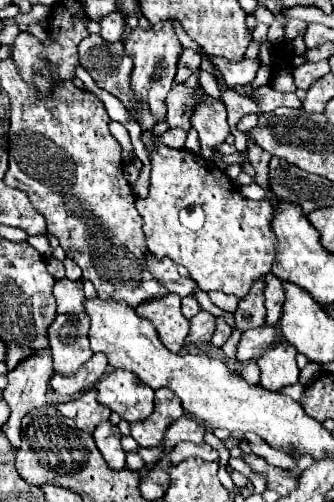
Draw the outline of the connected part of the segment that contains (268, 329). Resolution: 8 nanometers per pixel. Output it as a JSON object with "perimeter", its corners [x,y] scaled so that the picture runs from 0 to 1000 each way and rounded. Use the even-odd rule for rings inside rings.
{"perimeter":[[[778,647],[760,655],[743,655],[725,663],[725,675],[713,683],[713,707],[707,715],[719,723],[743,715],[772,715],[802,691],[826,687],[832,679],[832,655],[826,647]]]}

